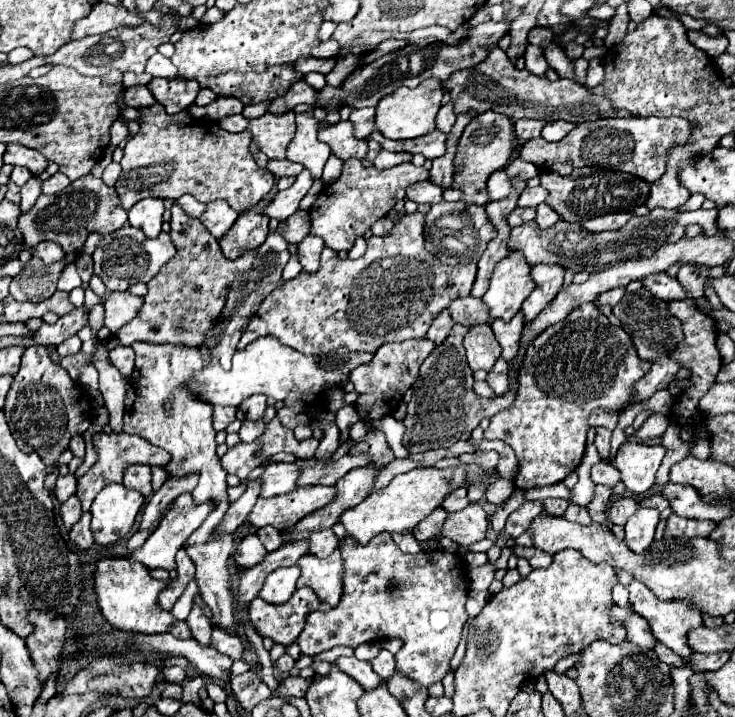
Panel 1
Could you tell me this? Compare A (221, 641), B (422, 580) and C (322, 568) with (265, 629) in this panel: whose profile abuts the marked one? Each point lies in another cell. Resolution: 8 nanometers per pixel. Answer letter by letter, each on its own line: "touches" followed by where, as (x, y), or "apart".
A: apart
B: touches (305, 621)
C: touches (312, 590)

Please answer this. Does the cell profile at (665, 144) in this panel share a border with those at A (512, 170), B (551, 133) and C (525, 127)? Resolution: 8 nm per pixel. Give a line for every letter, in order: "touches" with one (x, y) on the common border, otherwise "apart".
A: touches (529, 162)
B: touches (560, 139)
C: touches (527, 142)

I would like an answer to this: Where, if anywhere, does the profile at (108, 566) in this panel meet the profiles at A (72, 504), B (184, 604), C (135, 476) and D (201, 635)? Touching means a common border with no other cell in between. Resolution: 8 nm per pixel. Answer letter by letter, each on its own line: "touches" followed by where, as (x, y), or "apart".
A: apart
B: touches (175, 618)
C: apart
D: touches (188, 628)

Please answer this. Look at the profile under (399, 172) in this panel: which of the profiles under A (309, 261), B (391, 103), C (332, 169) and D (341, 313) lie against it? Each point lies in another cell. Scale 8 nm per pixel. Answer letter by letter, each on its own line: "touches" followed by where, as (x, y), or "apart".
A: touches (319, 237)
B: apart
C: touches (338, 177)
D: touches (332, 248)

